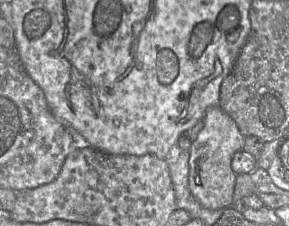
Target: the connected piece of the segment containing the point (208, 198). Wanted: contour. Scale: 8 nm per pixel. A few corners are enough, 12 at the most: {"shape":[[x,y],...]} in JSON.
{"shape":[[220,106],[191,143],[189,190],[211,210],[232,206],[231,161],[244,139]]}

